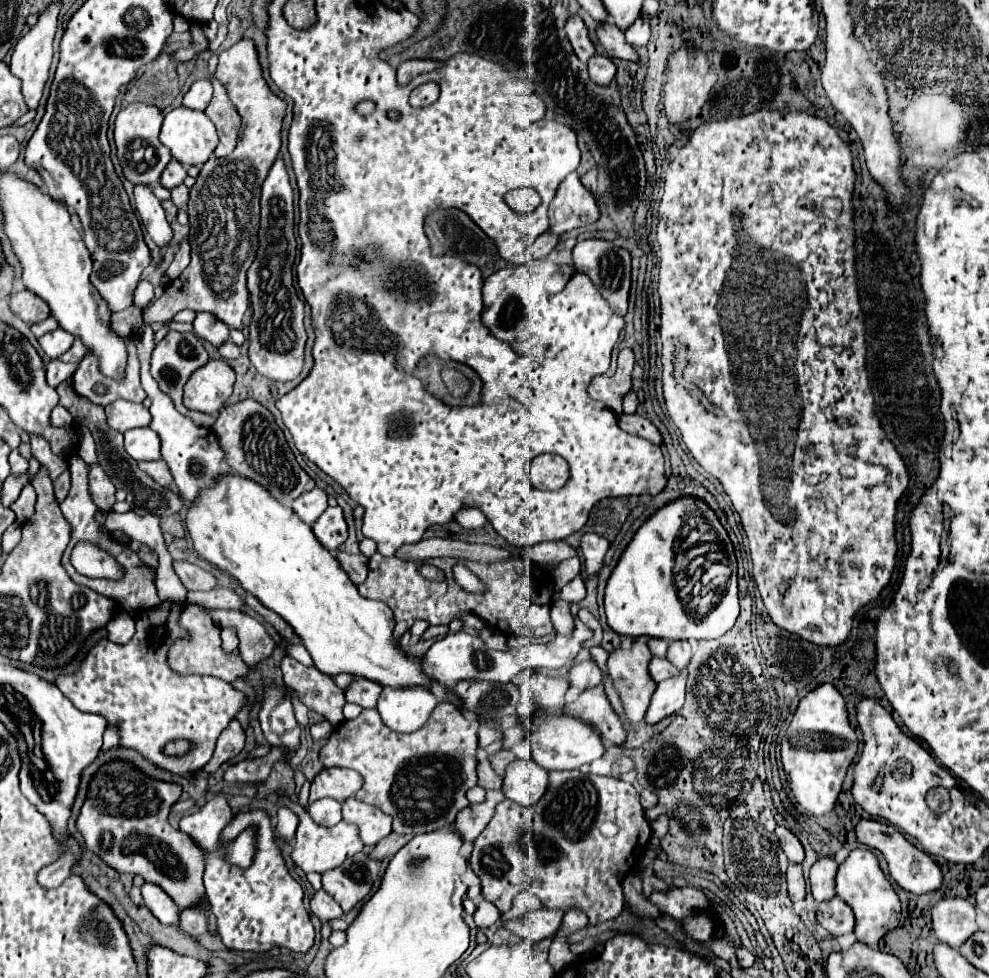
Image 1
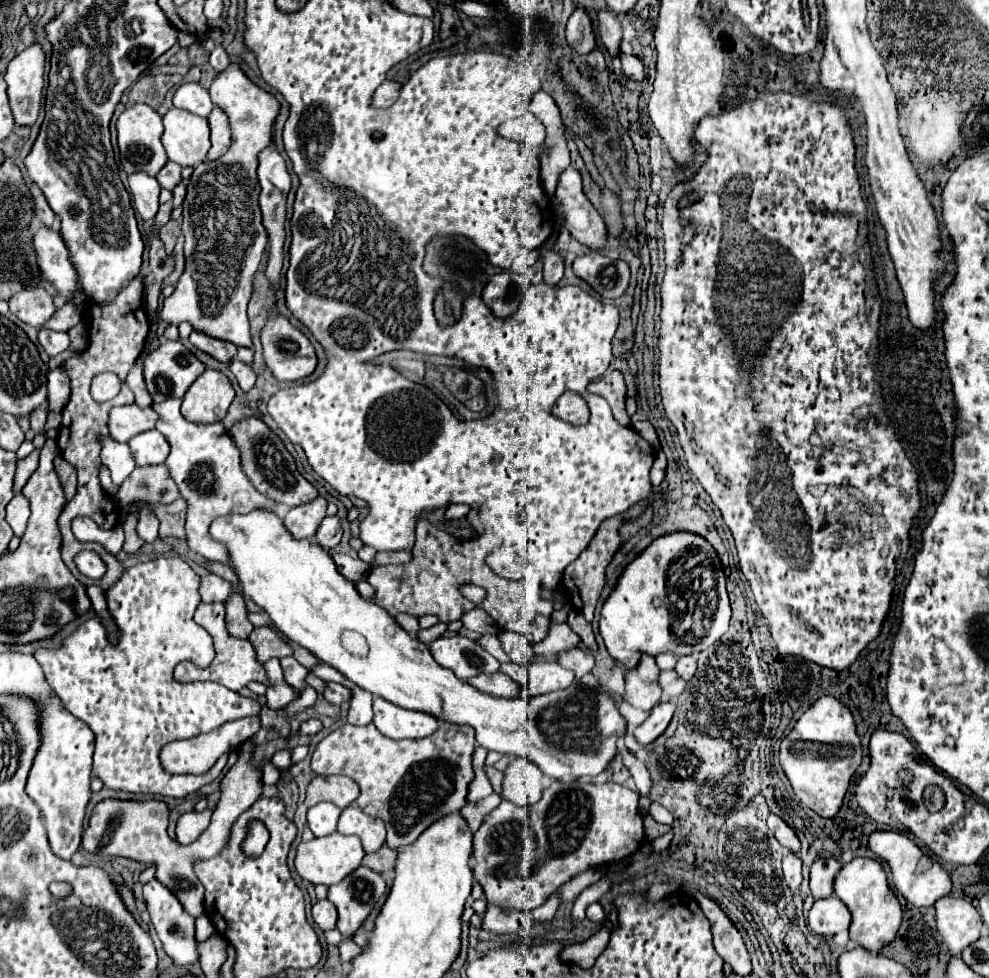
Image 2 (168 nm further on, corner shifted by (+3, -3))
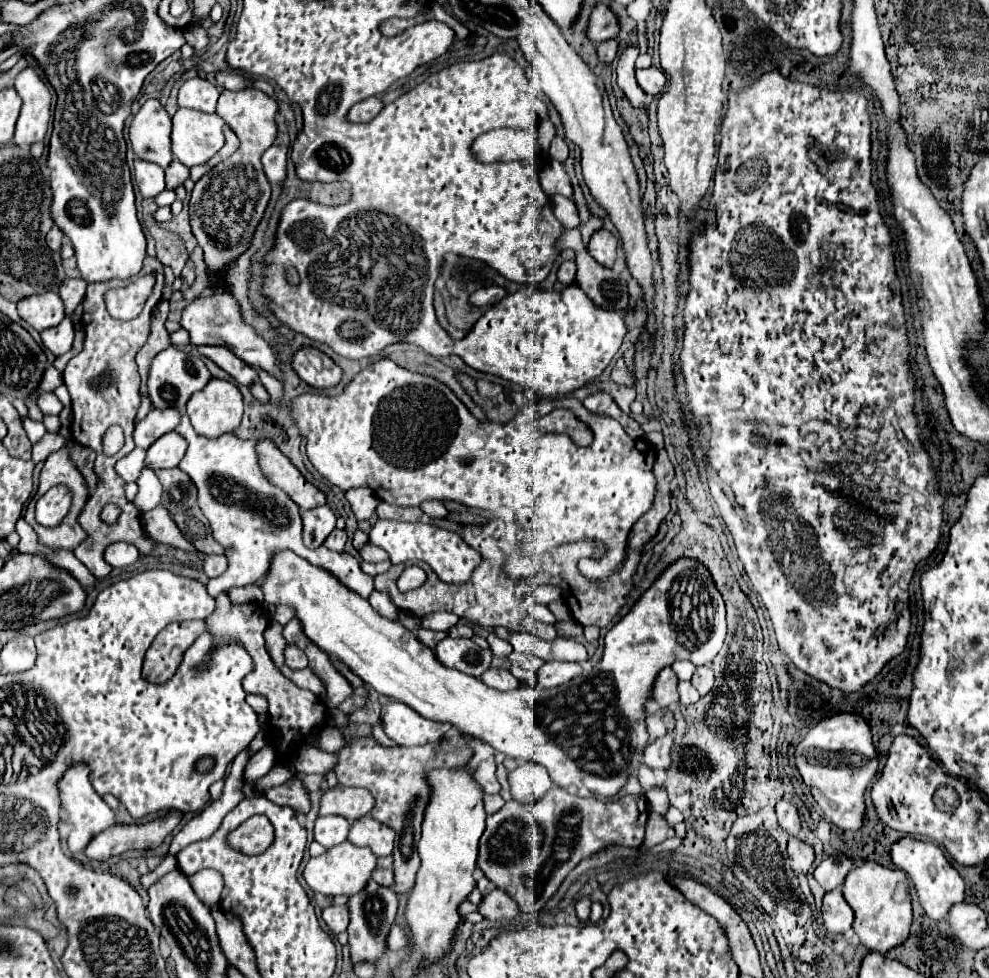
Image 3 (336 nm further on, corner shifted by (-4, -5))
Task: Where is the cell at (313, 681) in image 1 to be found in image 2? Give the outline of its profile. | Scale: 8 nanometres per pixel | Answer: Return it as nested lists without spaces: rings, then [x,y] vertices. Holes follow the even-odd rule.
[[[286,656],[284,660],[280,660],[280,664],[282,664],[282,670],[284,670],[284,678],[286,678],[286,682],[302,692],[302,690],[306,688],[308,668],[304,668],[302,664],[298,664],[292,656]]]

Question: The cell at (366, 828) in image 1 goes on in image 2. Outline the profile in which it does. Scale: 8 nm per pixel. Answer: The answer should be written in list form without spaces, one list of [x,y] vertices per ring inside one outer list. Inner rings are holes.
[[[350,804],[342,810],[338,820],[340,834],[354,834],[362,840],[364,852],[376,852],[386,840],[386,828],[380,818],[364,814],[356,804]]]

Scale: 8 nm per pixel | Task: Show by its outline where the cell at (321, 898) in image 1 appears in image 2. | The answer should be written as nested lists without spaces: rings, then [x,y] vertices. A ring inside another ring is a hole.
[[[318,900],[312,906],[312,918],[322,930],[332,930],[332,928],[336,928],[338,912],[330,900]]]

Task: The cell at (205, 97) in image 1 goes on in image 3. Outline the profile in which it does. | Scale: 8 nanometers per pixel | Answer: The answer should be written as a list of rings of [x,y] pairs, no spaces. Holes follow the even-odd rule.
[[[199,76],[183,82],[183,86],[179,88],[179,106],[181,108],[193,108],[193,110],[213,114],[217,98],[219,98],[217,86]]]

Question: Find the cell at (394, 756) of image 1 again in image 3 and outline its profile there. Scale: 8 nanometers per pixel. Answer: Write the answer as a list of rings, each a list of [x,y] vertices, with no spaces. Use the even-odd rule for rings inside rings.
[[[357,738],[351,740],[339,752],[339,762],[335,766],[335,774],[341,786],[359,786],[373,794],[375,808],[371,816],[385,826],[397,832],[395,838],[395,894],[409,894],[415,884],[415,874],[419,870],[419,854],[417,842],[421,838],[421,818],[427,806],[429,788],[425,782],[425,772],[431,768],[451,768],[463,766],[471,760],[473,750],[467,738],[449,738],[435,742],[435,746],[415,746],[415,748],[383,748],[375,742],[375,738]]]

